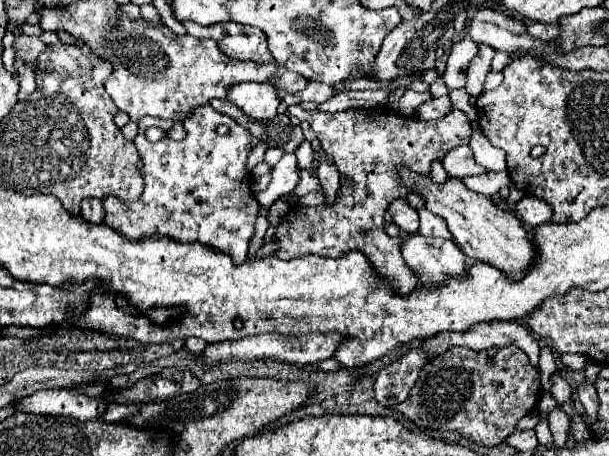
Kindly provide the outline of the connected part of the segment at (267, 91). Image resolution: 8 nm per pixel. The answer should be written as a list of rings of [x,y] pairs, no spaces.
[[[237,83],[227,89],[227,101],[253,119],[273,119],[277,115],[277,89],[265,83]]]

